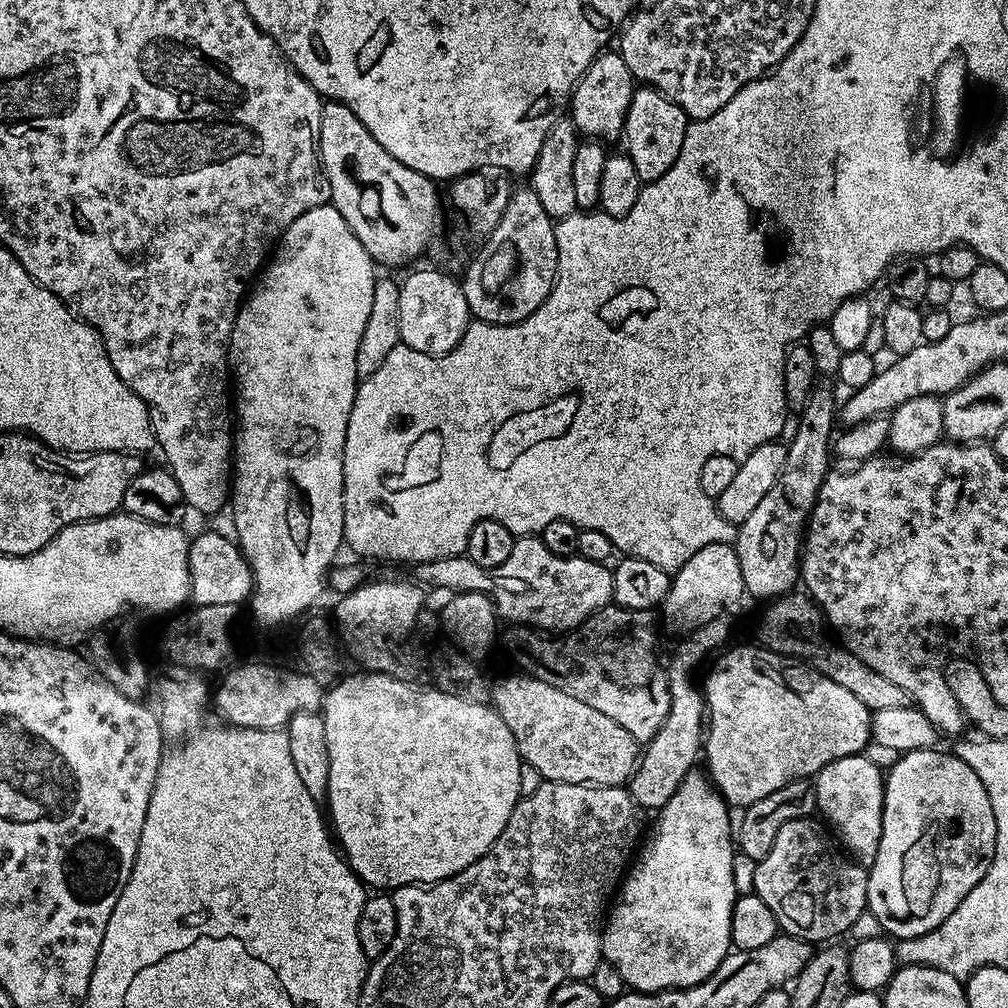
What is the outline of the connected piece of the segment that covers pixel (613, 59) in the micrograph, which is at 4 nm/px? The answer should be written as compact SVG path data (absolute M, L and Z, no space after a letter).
M604 50L593 55L588 69L580 75L570 97L570 119L577 133L584 138L607 142L621 135L628 107L638 87L630 74L630 66L620 57L619 51Z

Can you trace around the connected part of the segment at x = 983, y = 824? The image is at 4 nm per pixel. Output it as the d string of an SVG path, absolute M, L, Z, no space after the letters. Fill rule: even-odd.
M923 748L922 750L914 750L913 752L905 752L900 757L900 761L887 769L886 779L884 781L885 802L884 813L882 814L882 838L878 844L877 857L871 867L868 868L868 907L867 911L872 912L871 919L875 921L889 937L896 940L909 940L915 936L921 936L928 931L934 930L962 902L962 898L966 898L966 894L970 894L972 890L980 882L983 876L988 872L991 860L994 858L994 850L996 849L996 823L994 822L994 810L990 806L990 798L986 794L986 786L982 786L982 779L978 778L978 774L974 774L974 770L970 766L966 766L966 762L953 755L951 751L940 752L936 748Z

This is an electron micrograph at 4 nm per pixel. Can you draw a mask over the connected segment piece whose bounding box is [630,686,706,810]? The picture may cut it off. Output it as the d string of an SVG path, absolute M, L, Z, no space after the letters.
M673 687L672 705L666 722L658 730L658 734L643 745L640 765L630 781L632 797L641 809L659 810L674 798L674 790L689 772L697 767L704 751L704 737L706 735L706 696L696 688Z

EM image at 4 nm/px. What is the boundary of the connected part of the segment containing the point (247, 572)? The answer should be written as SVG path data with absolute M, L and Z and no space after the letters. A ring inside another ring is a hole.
M208 530L200 533L197 537L194 536L188 545L188 573L191 576L191 588L193 601L200 603L201 607L226 607L238 608L238 606L251 601L255 591L253 582L252 567L245 558L243 552L236 542L231 538L226 538L224 535Z

